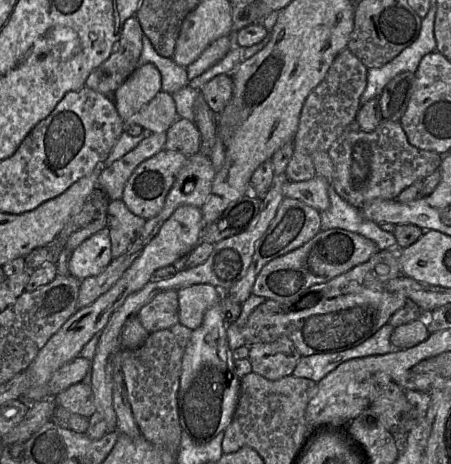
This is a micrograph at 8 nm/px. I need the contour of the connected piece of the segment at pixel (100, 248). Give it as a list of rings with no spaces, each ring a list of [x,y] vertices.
[[[108,226],[72,251],[69,274],[79,280],[100,274],[113,260]]]

